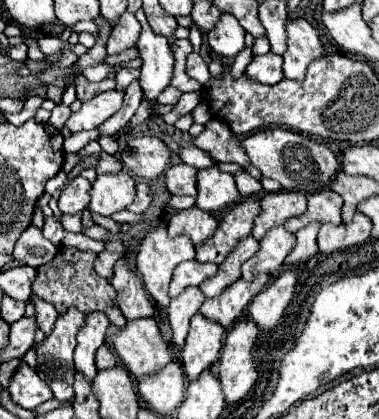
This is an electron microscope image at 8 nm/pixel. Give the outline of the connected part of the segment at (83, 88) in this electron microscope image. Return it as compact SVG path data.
M78 76L76 80L76 96L78 100L90 100L94 98L98 92L106 92L106 90L114 90L114 78L106 78L102 82L88 82L86 78Z

